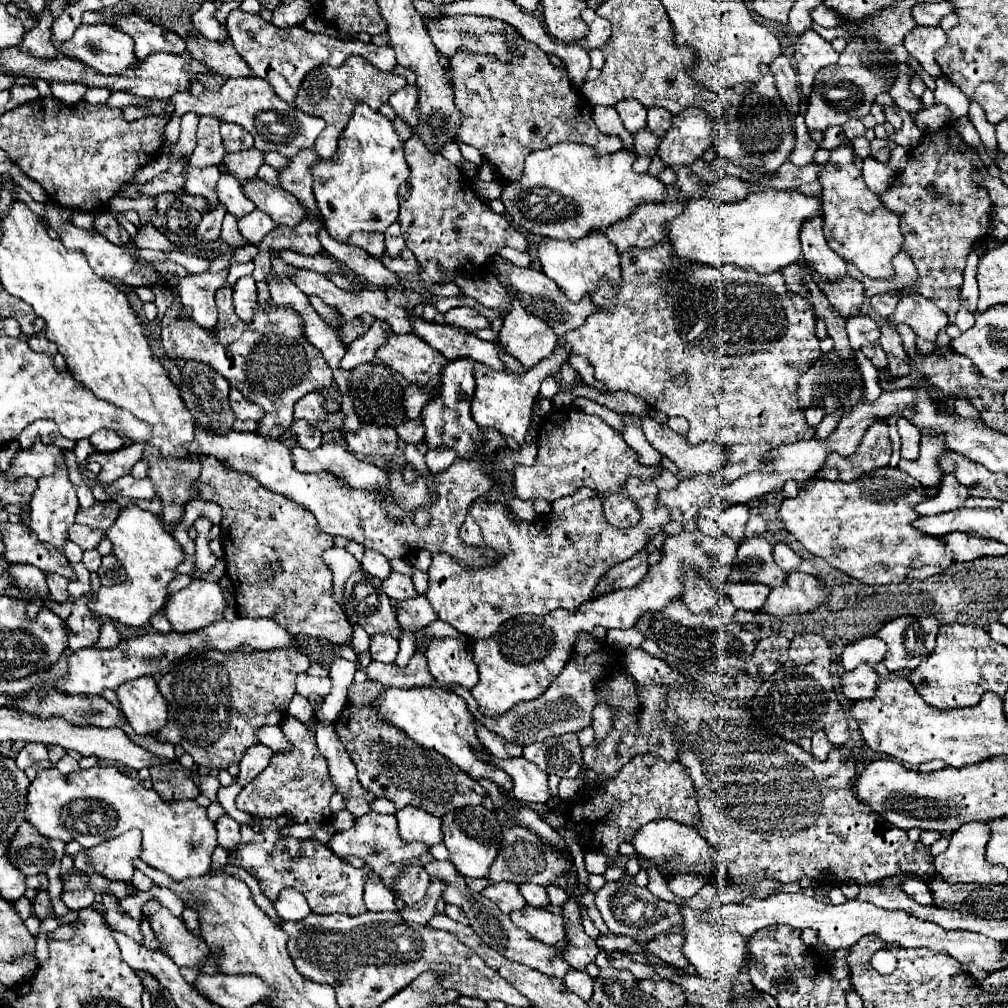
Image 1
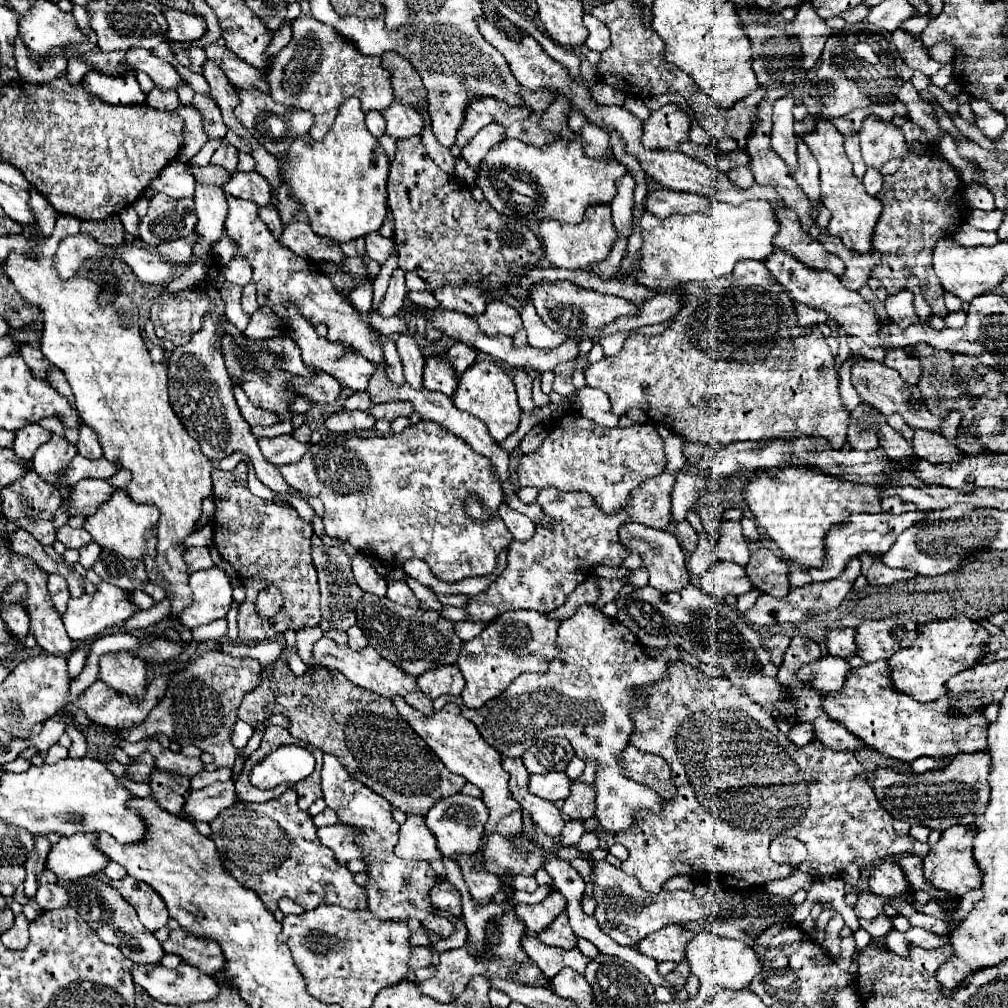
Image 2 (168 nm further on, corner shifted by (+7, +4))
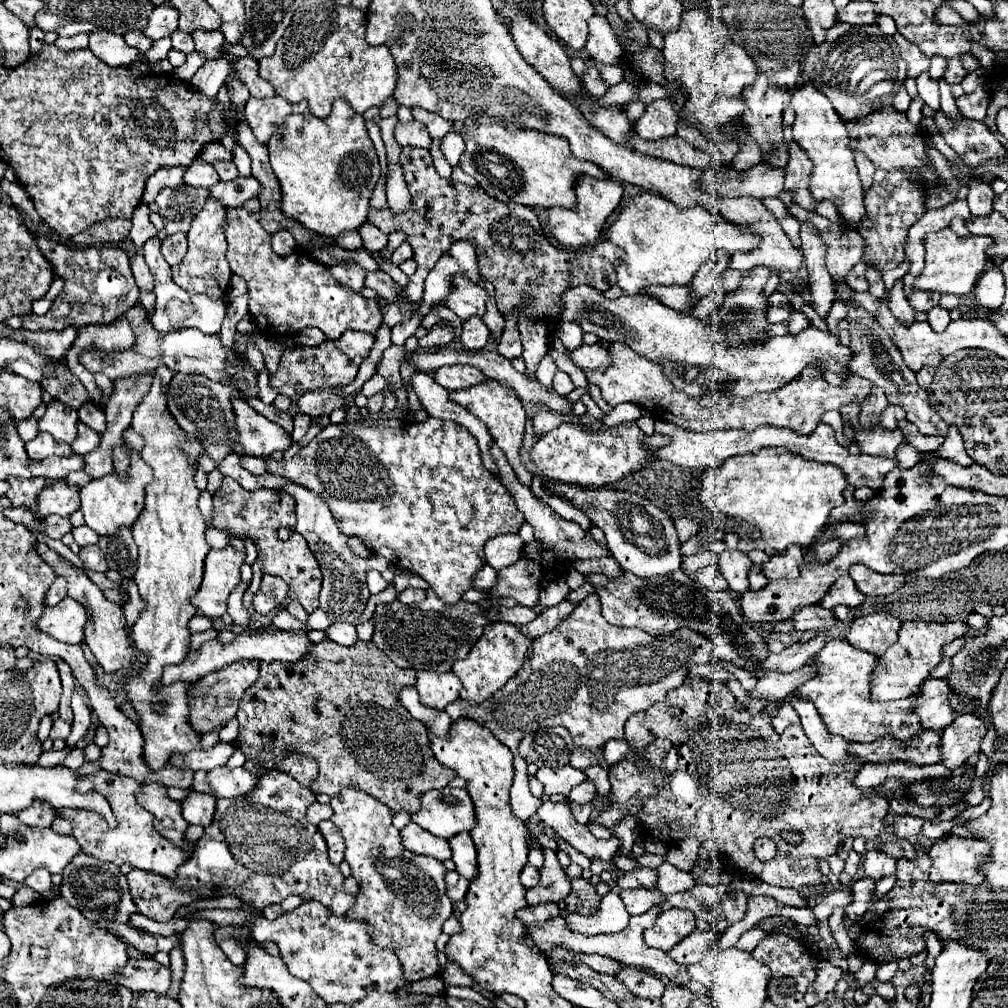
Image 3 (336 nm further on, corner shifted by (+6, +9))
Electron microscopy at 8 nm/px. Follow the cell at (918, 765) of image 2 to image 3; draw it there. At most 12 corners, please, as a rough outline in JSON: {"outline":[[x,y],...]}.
{"outline":[[963,714],[941,734],[947,768],[979,752],[987,728]]}

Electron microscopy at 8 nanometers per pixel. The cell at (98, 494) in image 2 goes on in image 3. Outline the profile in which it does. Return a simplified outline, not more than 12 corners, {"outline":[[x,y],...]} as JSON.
{"outline":[[55,480],[37,496],[37,516],[69,516],[79,508],[79,488]]}

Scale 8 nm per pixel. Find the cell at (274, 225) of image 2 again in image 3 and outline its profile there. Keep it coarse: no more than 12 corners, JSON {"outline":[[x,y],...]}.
{"outline":[[277,230],[273,234],[273,252],[289,256],[297,242],[291,232]]}

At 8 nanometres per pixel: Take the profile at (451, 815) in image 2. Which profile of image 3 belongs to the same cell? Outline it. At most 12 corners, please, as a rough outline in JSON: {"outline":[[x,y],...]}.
{"outline":[[461,788],[421,794],[411,822],[451,838],[475,826],[475,808]]}

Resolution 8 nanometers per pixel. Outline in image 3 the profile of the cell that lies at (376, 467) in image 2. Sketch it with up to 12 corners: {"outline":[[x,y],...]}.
{"outline":[[329,424],[265,458],[457,604],[525,518],[475,436]]}

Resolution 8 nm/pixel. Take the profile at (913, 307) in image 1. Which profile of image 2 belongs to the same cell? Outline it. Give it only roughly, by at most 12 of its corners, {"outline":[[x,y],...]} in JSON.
{"outline":[[914,293],[888,295],[888,317],[900,327],[920,323]]}

